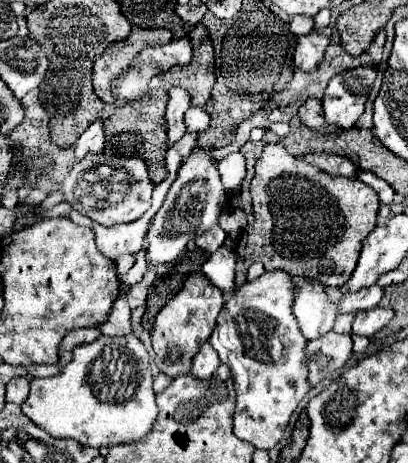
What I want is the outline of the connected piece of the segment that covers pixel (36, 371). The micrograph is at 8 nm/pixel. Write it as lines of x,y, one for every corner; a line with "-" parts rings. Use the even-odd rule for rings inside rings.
32,365
28,369
30,369
30,373
34,377
52,377
52,375
60,373
60,367
58,365

